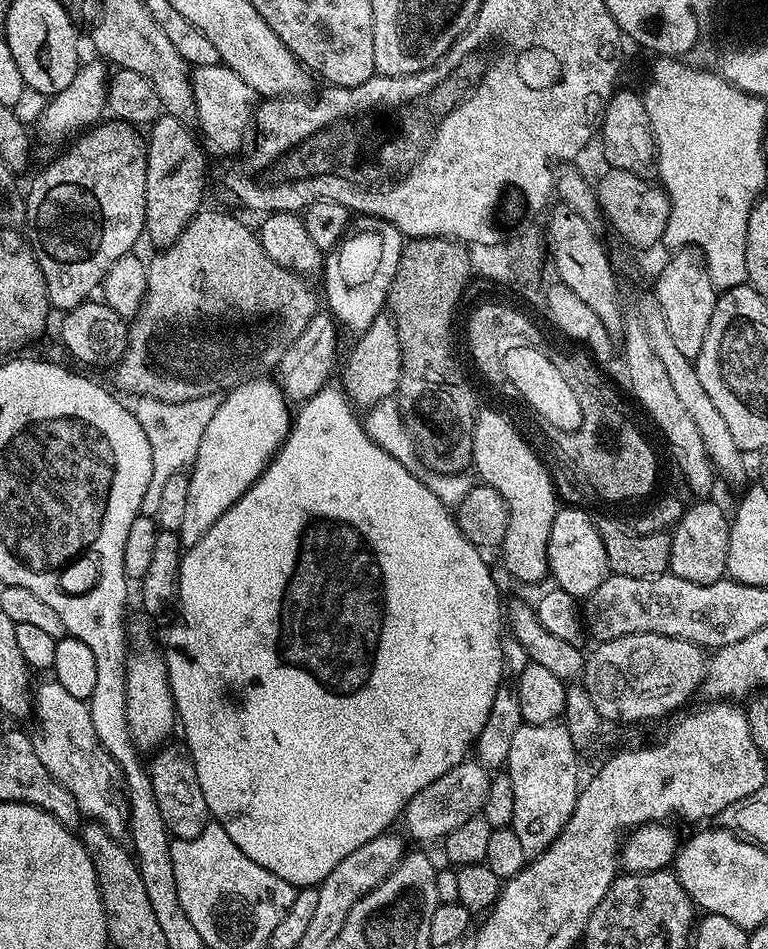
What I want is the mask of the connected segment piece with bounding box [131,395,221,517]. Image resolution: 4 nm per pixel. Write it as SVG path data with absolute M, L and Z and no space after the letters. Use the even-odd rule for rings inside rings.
M141 396L131 405L136 415L138 426L142 426L142 434L146 434L146 442L150 442L152 451L152 477L150 486L142 498L141 513L155 517L160 503L164 500L164 487L172 480L175 472L189 467L198 454L198 446L202 442L202 434L206 434L206 426L210 426L210 418L214 418L214 410L218 410L221 397L203 396L190 402L162 402L158 398Z

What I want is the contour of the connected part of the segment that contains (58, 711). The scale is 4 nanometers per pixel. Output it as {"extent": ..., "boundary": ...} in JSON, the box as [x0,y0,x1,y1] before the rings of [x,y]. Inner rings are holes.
{"extent":[31,678,128,838],"boundary":[[[55,678],[45,684],[35,685],[34,712],[36,708],[36,732],[31,733],[32,745],[42,758],[42,766],[78,802],[81,817],[93,824],[101,824],[111,836],[124,838],[128,831],[128,797],[118,775],[116,763],[102,745],[98,734],[94,734],[94,722],[90,718],[87,703],[70,694]]]}

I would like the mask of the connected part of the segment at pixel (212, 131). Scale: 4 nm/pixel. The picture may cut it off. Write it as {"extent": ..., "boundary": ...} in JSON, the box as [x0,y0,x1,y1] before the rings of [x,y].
{"extent":[192,64,254,154],"boundary":[[[215,64],[214,66],[202,66],[192,68],[192,93],[196,103],[196,119],[200,124],[199,131],[204,131],[203,139],[213,144],[220,152],[232,152],[236,154],[245,147],[243,135],[254,120],[254,93],[234,70],[230,70],[225,64]]]}

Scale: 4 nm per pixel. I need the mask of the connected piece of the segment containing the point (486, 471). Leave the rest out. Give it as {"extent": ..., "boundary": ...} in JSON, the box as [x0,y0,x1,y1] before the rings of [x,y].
{"extent":[474,415,558,584],"boundary":[[[483,415],[480,420],[476,430],[476,458],[474,472],[483,483],[502,494],[508,507],[508,529],[502,545],[504,566],[514,579],[536,584],[549,575],[548,539],[558,511],[556,487],[548,488],[539,464],[499,416]]]}

